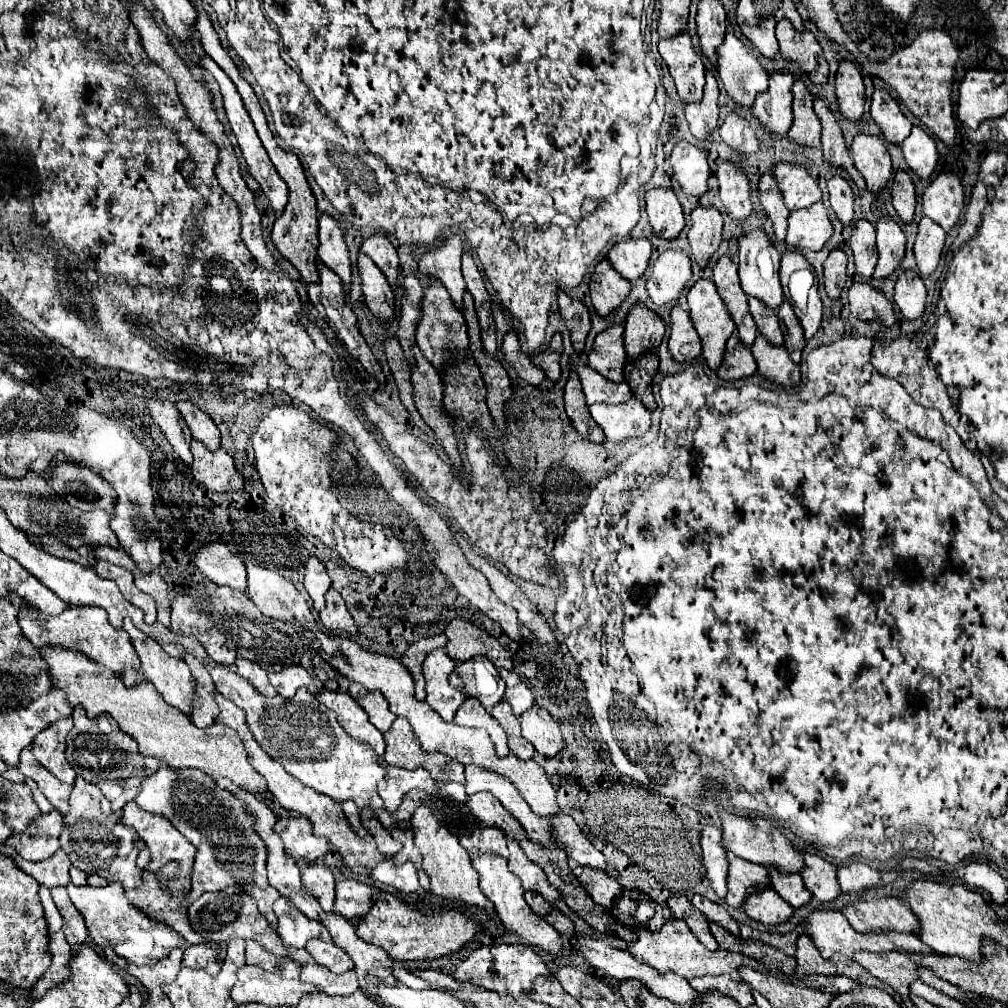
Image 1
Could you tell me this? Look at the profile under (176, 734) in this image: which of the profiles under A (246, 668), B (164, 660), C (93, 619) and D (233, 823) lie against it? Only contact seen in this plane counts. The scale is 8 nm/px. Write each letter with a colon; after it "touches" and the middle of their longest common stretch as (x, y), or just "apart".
A: apart
B: touches (158, 694)
C: touches (86, 656)
D: touches (189, 768)

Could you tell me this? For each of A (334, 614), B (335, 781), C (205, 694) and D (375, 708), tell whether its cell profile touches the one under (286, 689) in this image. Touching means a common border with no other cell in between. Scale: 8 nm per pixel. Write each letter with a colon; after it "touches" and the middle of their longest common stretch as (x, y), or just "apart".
A: apart
B: touches (295, 692)
C: apart
D: apart

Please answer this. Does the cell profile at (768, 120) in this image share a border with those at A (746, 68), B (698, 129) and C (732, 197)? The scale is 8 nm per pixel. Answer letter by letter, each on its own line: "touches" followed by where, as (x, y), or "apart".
A: touches (762, 91)
B: apart
C: apart

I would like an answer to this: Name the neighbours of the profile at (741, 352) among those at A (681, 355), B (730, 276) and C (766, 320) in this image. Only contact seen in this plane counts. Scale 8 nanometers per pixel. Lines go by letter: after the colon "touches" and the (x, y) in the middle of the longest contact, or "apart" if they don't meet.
A: apart
B: touches (740, 341)
C: apart

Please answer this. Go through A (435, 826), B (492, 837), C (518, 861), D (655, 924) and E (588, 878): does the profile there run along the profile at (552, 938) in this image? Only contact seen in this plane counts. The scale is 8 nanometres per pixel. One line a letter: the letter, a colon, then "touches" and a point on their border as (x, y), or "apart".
A: touches (482, 892)
B: touches (490, 853)
C: touches (516, 876)
D: apart
E: apart

